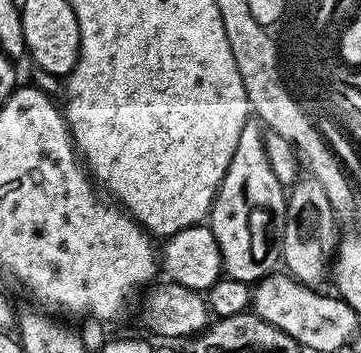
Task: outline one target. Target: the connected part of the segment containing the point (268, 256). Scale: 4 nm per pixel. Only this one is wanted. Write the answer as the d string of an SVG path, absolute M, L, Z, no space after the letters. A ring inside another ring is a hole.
M256 123L242 127L242 135L238 135L238 147L234 147L234 159L230 159L230 167L226 167L226 175L218 187L212 209L206 218L206 224L214 239L218 239L218 251L224 264L223 276L249 283L261 281L277 268L278 245L275 240L272 242L272 228L276 225L276 229L278 223L285 219L286 187L278 183L278 178L270 167L270 159L266 159L264 134L265 130Z

